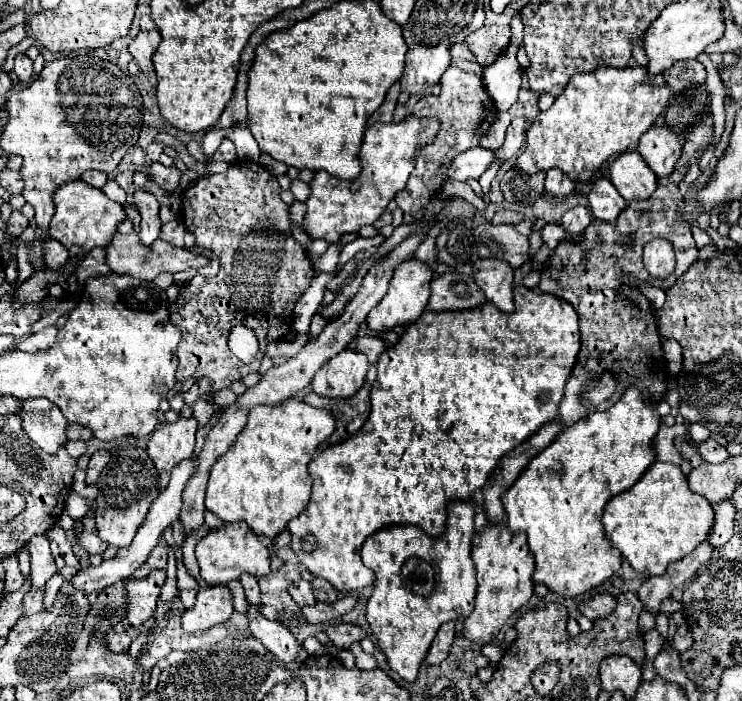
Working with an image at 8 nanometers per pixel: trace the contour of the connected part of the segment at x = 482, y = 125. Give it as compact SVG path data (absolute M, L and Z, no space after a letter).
M448 66L448 70L442 74L440 78L440 94L438 96L424 96L416 102L414 106L414 116L426 116L426 118L438 118L440 120L440 130L438 130L438 138L430 144L426 144L422 150L418 150L416 154L416 166L414 172L408 178L408 184L404 190L400 190L396 194L396 202L398 206L404 210L404 224L410 224L412 218L410 214L420 210L422 206L426 206L430 202L430 198L442 188L444 180L446 180L446 170L450 168L450 162L464 150L478 146L480 136L488 130L490 122L488 122L488 114L492 120L496 120L498 112L494 102L490 102L490 96L484 90L482 78L476 74L466 74L460 68Z

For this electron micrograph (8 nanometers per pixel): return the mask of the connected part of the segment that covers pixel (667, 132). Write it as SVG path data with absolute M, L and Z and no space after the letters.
M652 126L650 130L646 130L646 134L642 134L638 152L654 170L654 174L658 178L664 178L672 174L674 164L680 158L682 140L668 126Z

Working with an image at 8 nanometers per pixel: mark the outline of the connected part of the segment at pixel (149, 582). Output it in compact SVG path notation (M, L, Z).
M152 570L144 578L126 578L126 598L128 598L128 624L140 626L144 620L152 618L156 610L156 598L160 586L166 580L164 570Z

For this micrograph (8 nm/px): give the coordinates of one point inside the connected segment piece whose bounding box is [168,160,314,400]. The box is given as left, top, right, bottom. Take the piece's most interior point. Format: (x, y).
(263, 272)

